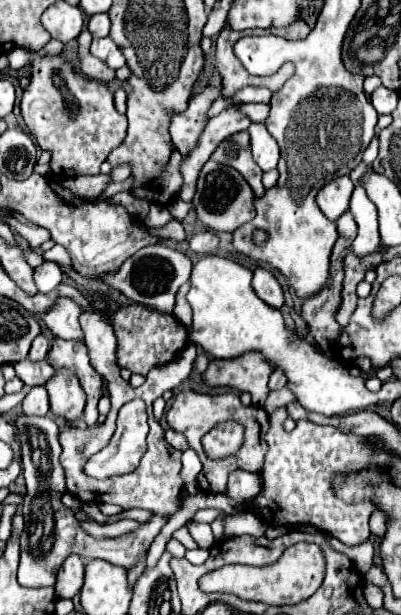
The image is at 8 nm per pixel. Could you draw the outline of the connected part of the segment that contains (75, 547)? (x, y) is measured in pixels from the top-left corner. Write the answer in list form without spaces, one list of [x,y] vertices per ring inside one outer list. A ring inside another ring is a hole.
[[[20,415],[16,419],[18,439],[22,443],[22,475],[26,479],[26,495],[22,501],[24,515],[24,531],[20,535],[20,567],[18,567],[18,583],[24,587],[54,587],[56,573],[64,559],[72,553],[84,559],[106,559],[108,563],[122,565],[130,569],[138,555],[146,553],[152,539],[160,533],[168,519],[150,517],[140,523],[140,527],[122,537],[102,537],[96,539],[86,533],[74,513],[62,505],[62,495],[66,491],[66,475],[60,465],[60,429],[54,419],[46,417],[26,417]]]

